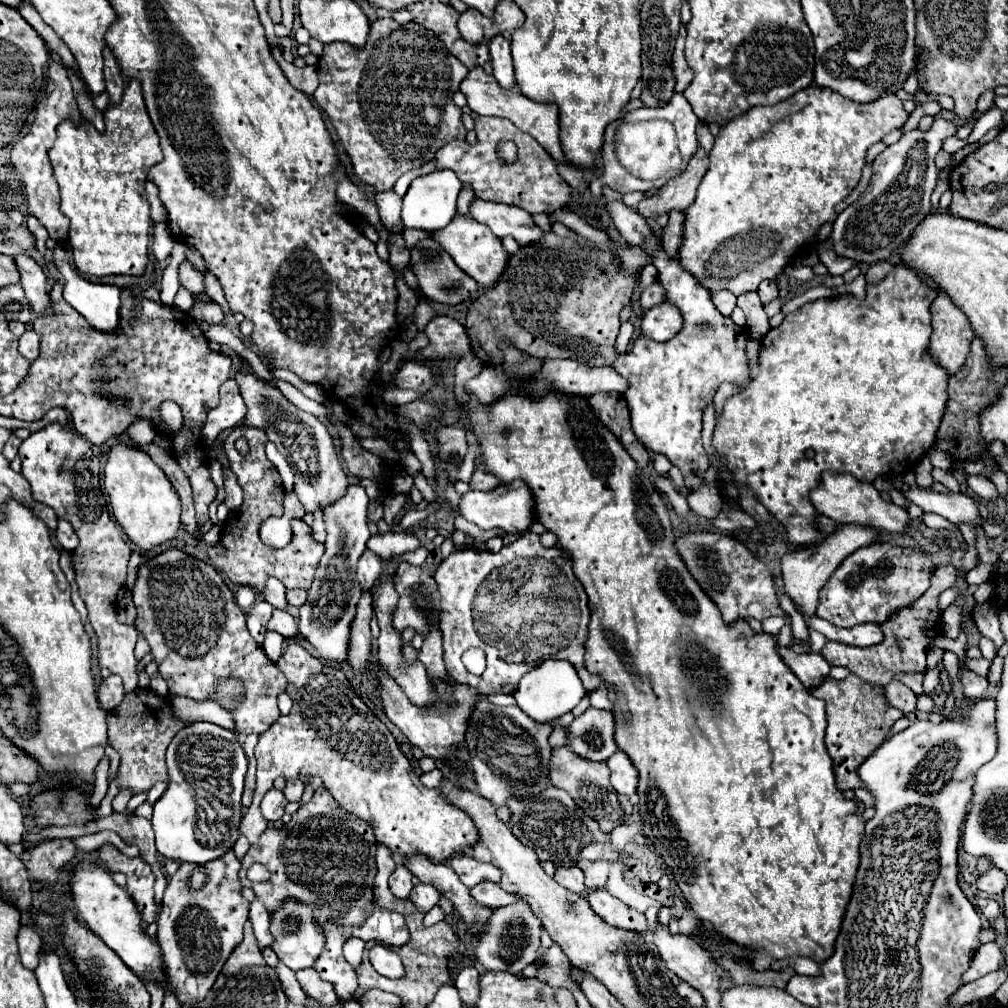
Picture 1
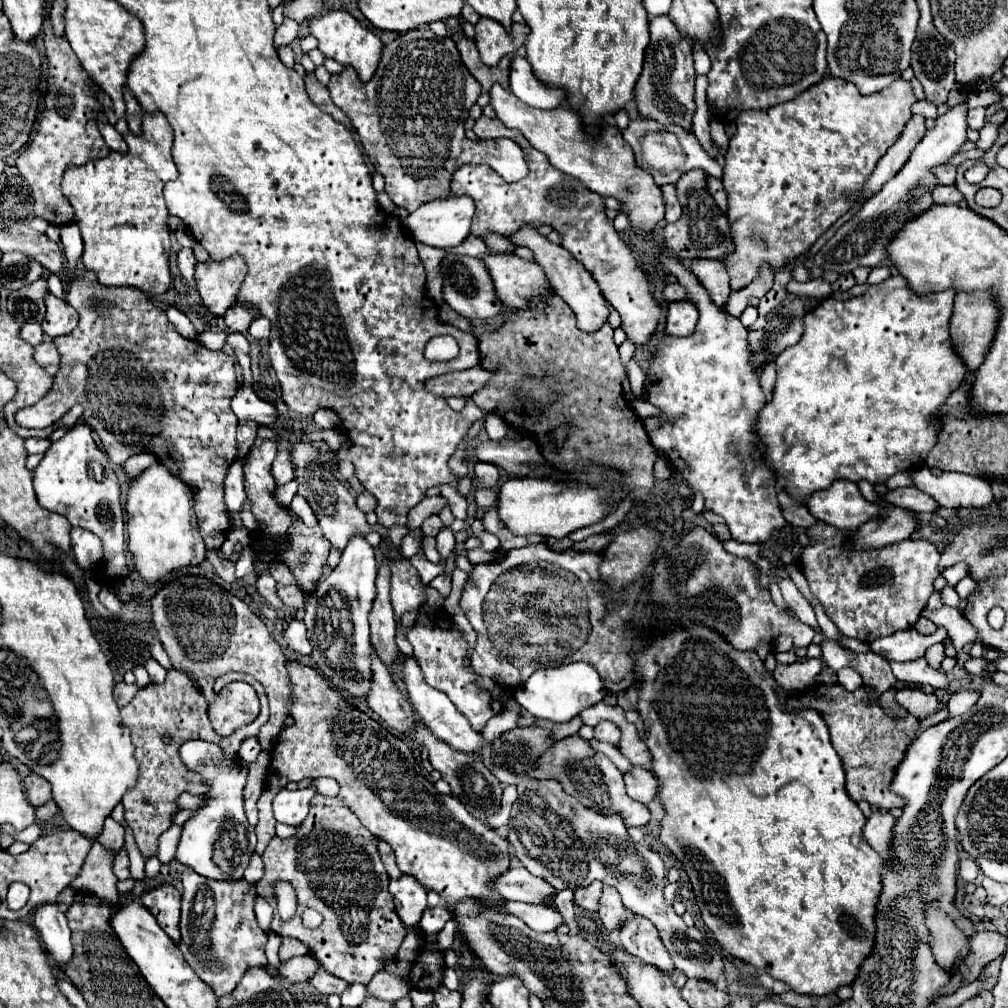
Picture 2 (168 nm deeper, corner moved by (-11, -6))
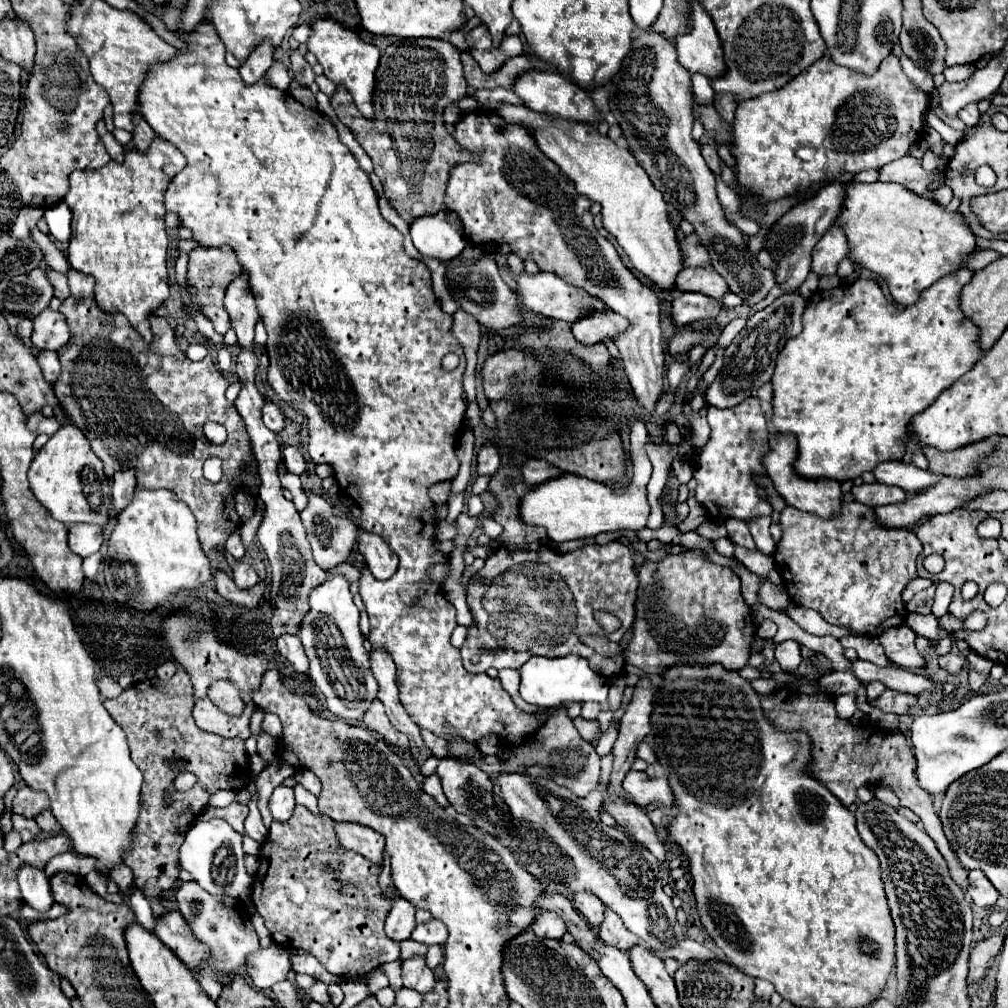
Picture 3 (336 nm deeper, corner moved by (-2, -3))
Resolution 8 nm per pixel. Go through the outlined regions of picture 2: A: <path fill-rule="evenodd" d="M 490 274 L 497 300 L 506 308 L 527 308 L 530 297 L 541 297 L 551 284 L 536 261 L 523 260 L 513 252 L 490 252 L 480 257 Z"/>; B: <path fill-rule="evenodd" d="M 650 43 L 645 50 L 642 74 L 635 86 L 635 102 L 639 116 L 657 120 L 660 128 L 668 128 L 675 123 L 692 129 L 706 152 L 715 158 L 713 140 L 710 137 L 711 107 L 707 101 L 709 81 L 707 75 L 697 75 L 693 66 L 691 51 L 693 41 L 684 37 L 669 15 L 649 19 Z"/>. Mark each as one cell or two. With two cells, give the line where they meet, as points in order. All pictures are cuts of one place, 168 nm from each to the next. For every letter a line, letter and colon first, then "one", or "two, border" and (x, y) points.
A: one
B: two, border (697, 75), (694, 79), (693, 102), (695, 107), (691, 118), (691, 128)

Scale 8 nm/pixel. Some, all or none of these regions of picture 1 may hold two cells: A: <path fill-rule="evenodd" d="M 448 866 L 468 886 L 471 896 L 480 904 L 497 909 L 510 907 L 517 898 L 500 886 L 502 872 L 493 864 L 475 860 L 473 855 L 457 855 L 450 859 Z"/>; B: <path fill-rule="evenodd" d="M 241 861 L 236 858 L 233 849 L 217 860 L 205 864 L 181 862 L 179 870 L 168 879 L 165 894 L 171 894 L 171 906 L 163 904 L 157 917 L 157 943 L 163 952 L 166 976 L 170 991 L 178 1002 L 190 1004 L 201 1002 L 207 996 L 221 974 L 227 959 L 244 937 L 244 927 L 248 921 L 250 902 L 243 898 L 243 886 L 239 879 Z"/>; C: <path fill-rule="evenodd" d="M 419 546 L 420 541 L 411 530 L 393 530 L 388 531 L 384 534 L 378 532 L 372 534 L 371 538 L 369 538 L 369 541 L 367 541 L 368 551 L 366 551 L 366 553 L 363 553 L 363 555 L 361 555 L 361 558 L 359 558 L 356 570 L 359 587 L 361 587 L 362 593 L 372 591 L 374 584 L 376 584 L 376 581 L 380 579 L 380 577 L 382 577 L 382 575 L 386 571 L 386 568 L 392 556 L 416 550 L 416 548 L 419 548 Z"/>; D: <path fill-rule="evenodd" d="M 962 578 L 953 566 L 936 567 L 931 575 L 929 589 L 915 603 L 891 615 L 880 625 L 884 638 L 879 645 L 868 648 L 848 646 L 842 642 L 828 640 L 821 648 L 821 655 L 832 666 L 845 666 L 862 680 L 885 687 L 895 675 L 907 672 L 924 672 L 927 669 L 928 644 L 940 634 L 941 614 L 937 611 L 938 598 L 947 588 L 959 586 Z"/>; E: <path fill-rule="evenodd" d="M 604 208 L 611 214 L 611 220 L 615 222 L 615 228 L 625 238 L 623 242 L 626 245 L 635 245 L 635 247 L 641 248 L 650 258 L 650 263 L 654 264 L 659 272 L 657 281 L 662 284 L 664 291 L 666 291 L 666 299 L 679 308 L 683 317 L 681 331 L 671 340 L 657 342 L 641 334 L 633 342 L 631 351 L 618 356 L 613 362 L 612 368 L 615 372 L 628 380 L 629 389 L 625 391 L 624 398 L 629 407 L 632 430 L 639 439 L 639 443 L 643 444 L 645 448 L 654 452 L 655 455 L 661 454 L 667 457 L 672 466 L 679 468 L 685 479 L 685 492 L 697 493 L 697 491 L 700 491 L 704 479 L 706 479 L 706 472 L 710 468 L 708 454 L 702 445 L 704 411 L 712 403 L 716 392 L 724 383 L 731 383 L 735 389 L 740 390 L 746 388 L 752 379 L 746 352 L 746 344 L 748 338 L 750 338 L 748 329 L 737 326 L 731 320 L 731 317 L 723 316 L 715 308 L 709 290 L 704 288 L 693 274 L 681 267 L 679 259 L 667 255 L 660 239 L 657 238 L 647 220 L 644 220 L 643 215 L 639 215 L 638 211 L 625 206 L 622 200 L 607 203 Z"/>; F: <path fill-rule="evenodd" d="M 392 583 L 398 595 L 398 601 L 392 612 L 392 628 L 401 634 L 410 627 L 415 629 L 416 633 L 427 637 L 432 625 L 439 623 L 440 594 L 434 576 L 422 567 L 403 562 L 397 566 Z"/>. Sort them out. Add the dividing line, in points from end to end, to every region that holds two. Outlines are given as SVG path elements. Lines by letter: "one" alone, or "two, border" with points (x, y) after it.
A: two, border (499, 884), (482, 882), (469, 888)
B: one
C: two, border (368, 550), (373, 551), (381, 559), (381, 571), (383, 573)
D: one
E: one
F: one

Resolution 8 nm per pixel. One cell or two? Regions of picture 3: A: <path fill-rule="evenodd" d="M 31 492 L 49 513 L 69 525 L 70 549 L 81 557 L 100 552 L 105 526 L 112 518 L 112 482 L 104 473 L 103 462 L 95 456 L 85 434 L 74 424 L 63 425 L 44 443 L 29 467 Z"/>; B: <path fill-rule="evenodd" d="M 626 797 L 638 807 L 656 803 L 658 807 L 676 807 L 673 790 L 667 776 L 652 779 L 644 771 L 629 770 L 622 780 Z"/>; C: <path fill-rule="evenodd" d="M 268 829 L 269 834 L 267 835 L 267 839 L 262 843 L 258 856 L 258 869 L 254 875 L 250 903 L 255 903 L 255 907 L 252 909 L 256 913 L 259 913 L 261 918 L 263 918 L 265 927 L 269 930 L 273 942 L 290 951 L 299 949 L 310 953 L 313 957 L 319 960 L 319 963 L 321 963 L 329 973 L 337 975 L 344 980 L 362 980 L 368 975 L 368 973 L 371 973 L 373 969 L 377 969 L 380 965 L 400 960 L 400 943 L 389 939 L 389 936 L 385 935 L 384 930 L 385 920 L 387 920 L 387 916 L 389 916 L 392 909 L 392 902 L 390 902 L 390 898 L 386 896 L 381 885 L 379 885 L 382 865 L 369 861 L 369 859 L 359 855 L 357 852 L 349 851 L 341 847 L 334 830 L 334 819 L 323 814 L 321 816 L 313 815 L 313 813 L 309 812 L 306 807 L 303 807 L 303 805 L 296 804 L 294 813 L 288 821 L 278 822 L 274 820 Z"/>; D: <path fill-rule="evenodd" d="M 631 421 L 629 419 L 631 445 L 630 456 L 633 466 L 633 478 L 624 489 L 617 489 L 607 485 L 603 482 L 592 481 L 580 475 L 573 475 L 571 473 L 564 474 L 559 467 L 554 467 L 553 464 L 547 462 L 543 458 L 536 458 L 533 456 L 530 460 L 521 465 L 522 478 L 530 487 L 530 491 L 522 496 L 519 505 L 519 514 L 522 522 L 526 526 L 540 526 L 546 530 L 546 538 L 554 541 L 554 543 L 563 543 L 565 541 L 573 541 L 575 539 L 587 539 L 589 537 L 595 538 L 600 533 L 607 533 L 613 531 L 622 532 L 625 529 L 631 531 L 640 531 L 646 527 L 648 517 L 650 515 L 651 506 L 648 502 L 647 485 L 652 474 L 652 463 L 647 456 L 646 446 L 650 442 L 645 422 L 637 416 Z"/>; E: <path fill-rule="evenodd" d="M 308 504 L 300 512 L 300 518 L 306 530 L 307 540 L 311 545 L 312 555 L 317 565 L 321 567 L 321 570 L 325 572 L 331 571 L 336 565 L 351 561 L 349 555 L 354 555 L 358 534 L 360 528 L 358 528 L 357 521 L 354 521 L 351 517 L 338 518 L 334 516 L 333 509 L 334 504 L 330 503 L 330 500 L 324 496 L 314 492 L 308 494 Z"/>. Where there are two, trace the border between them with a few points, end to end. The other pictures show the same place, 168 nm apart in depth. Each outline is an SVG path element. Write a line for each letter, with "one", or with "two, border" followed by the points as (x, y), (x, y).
A: two, border (69, 525), (80, 522), (94, 523), (103, 527)
B: one
C: one
D: two, border (563, 474), (555, 478), (546, 479), (530, 488)
E: one

